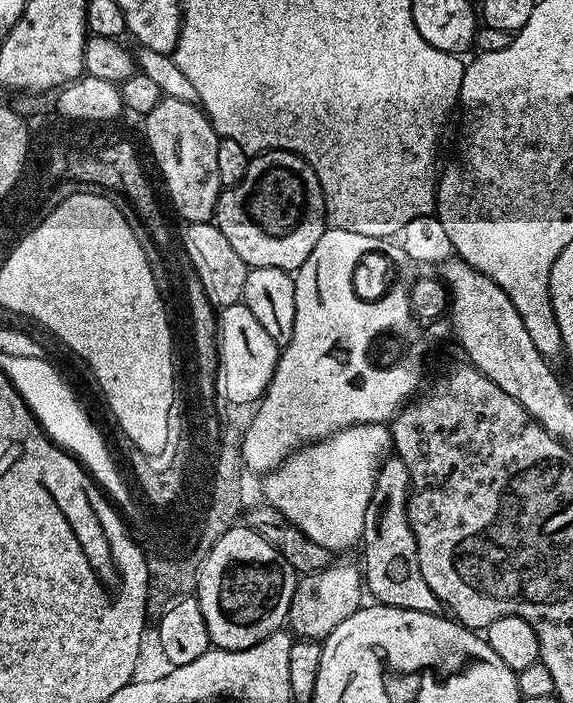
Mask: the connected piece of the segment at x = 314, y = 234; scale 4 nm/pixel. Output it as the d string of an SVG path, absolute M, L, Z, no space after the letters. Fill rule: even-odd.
M274 150L253 155L244 177L221 191L214 222L249 269L277 268L295 273L310 258L310 250L318 246L326 227L318 174L293 152Z

